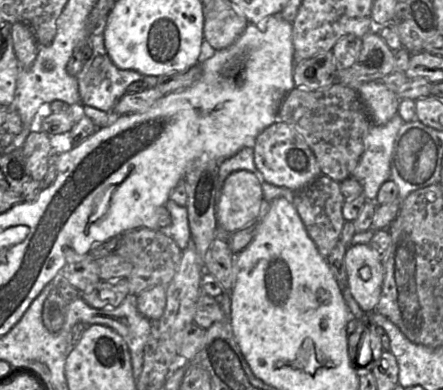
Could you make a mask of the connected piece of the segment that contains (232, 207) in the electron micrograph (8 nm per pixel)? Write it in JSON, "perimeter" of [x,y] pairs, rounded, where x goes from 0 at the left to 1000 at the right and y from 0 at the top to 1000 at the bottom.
{"perimeter":[[[560,436],[526,438],[490,497],[492,585],[519,603],[587,564],[600,531],[578,446]]]}

